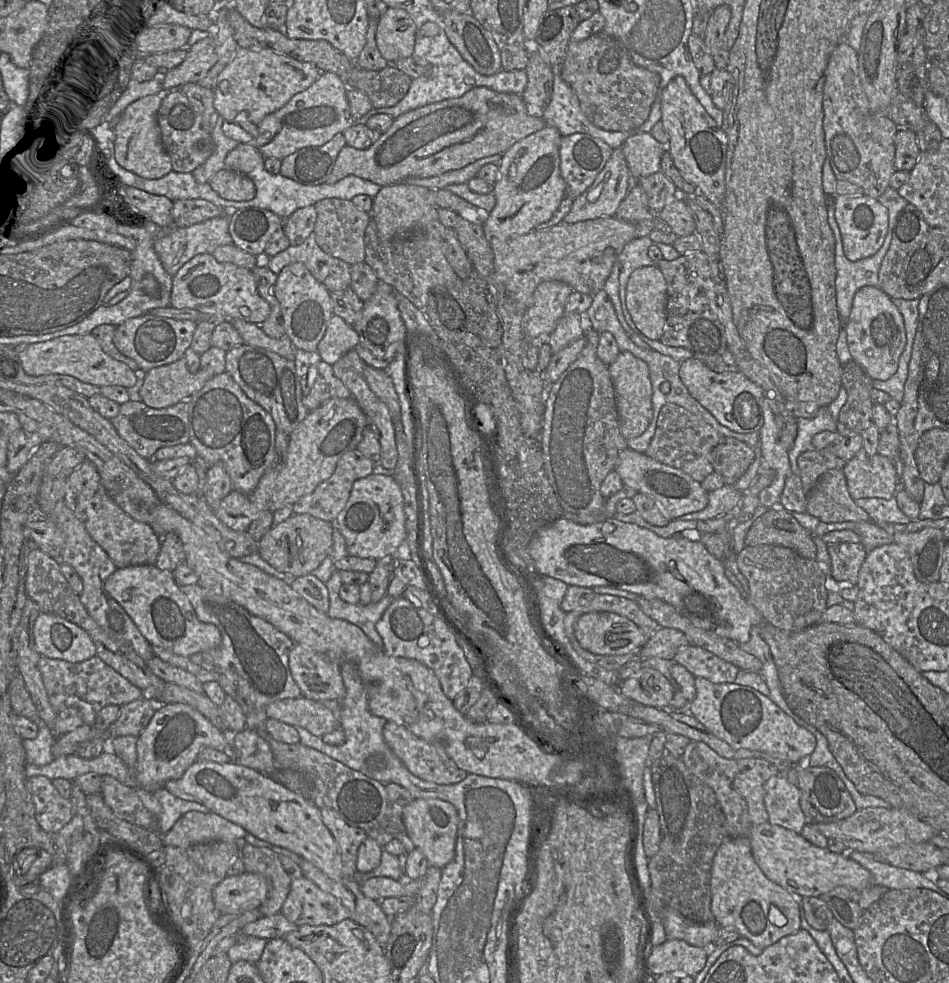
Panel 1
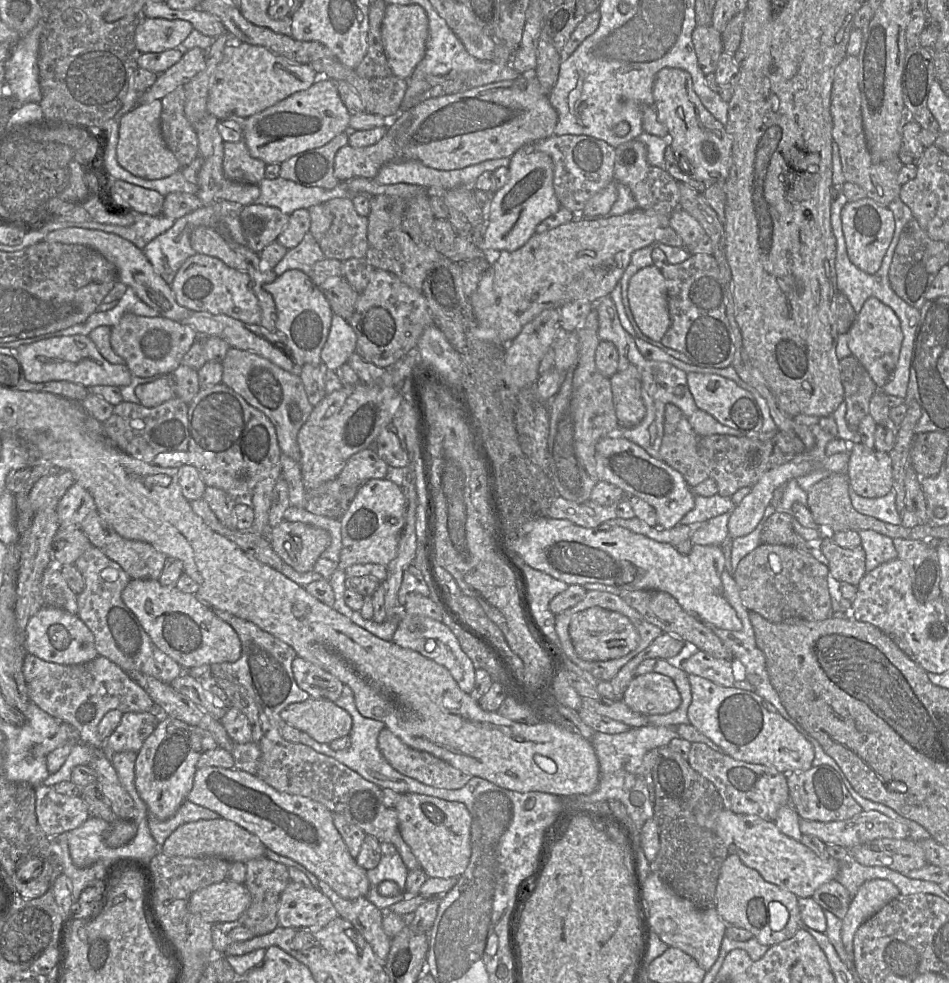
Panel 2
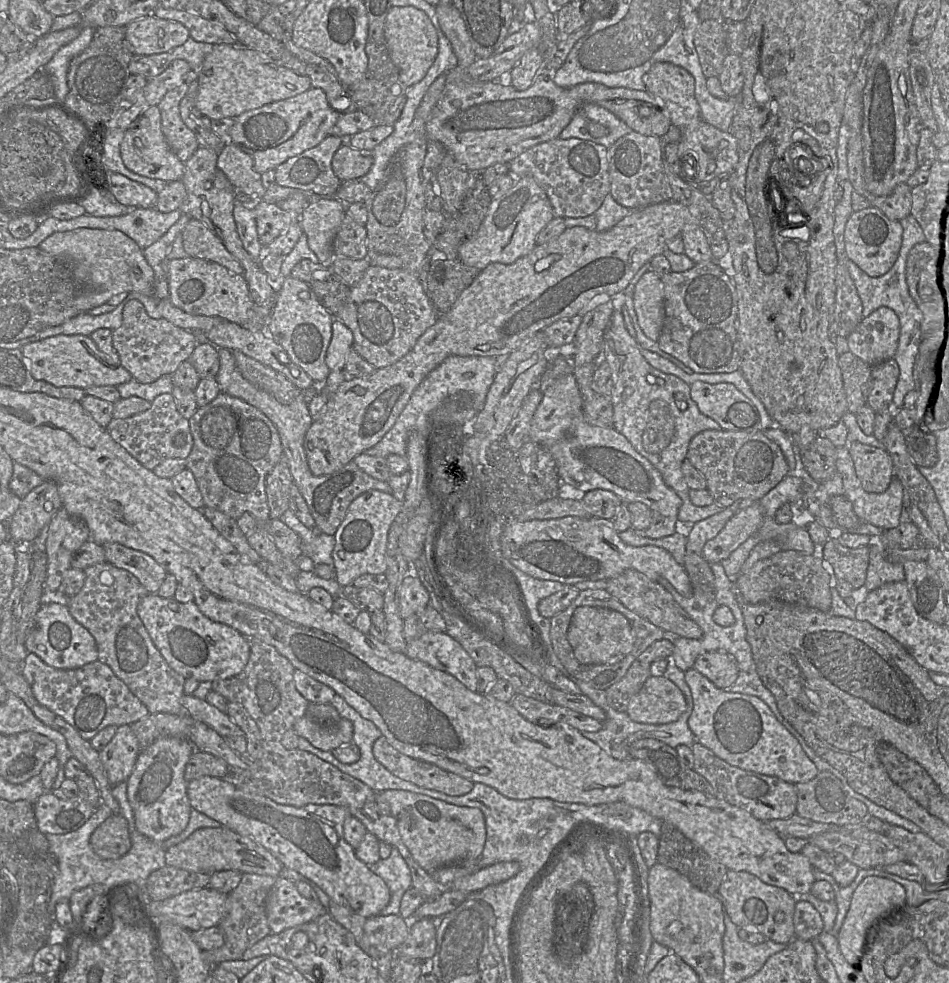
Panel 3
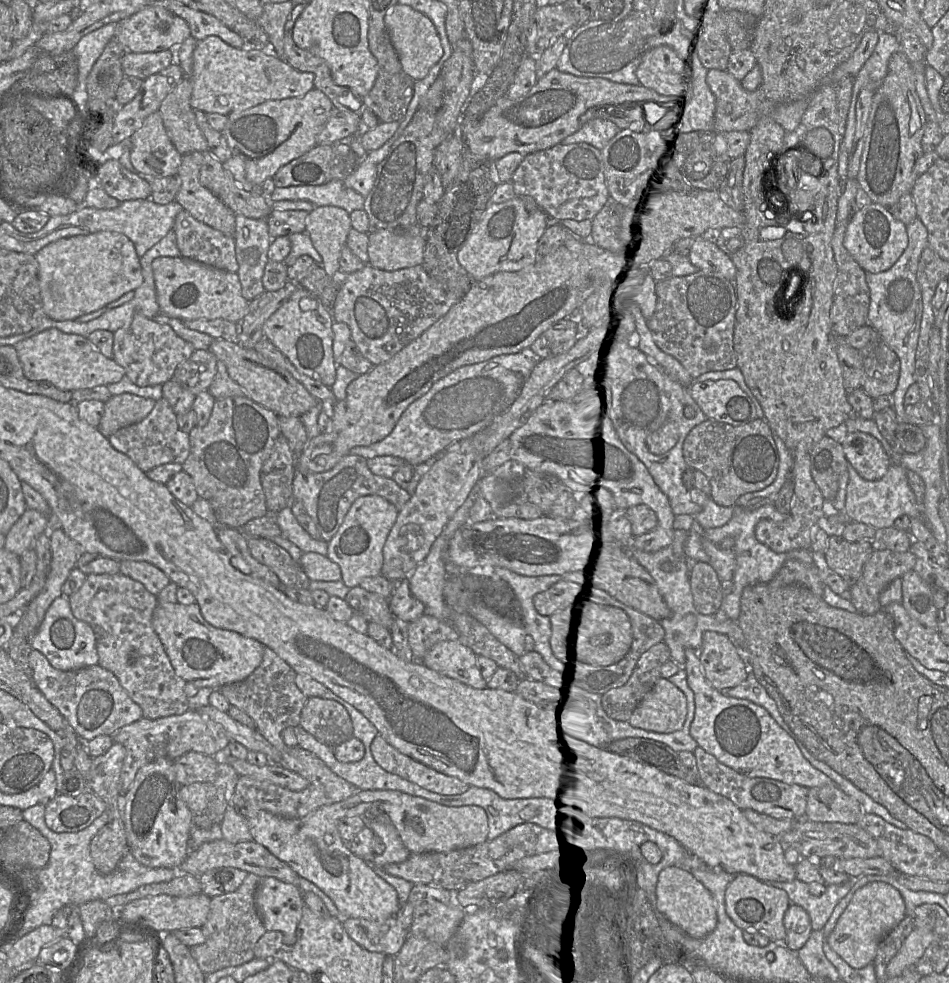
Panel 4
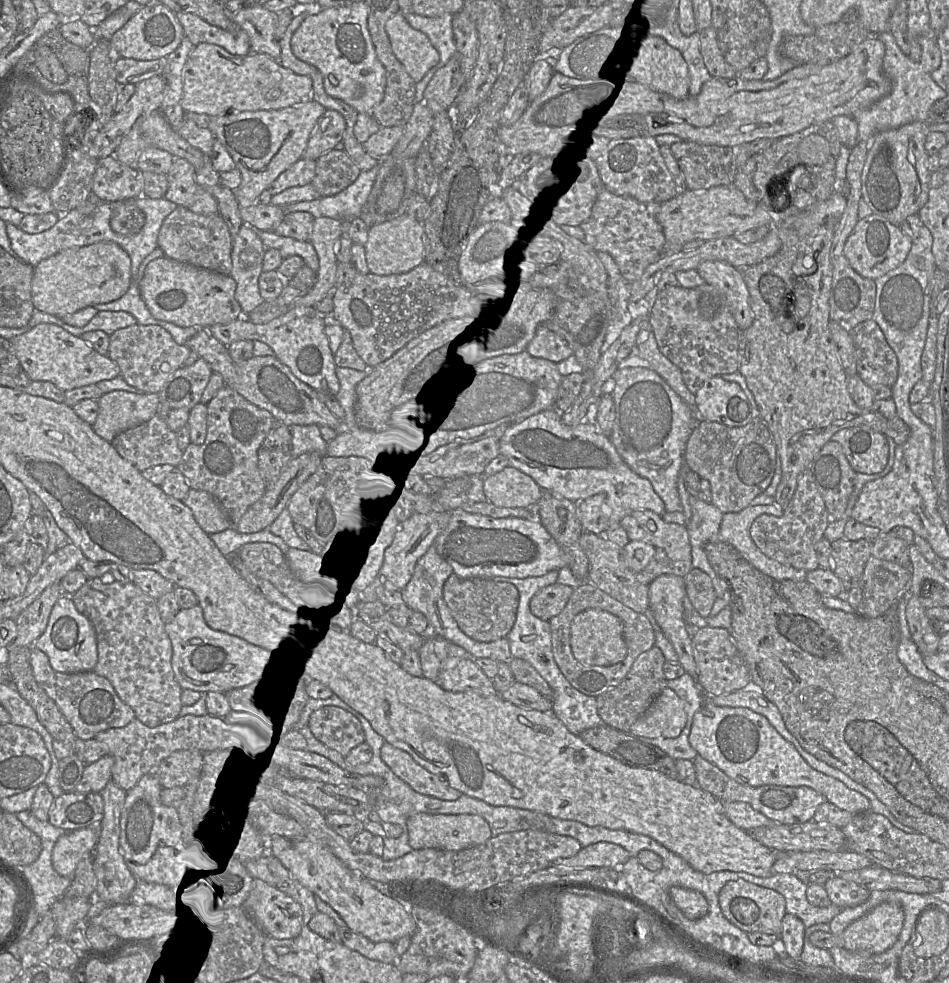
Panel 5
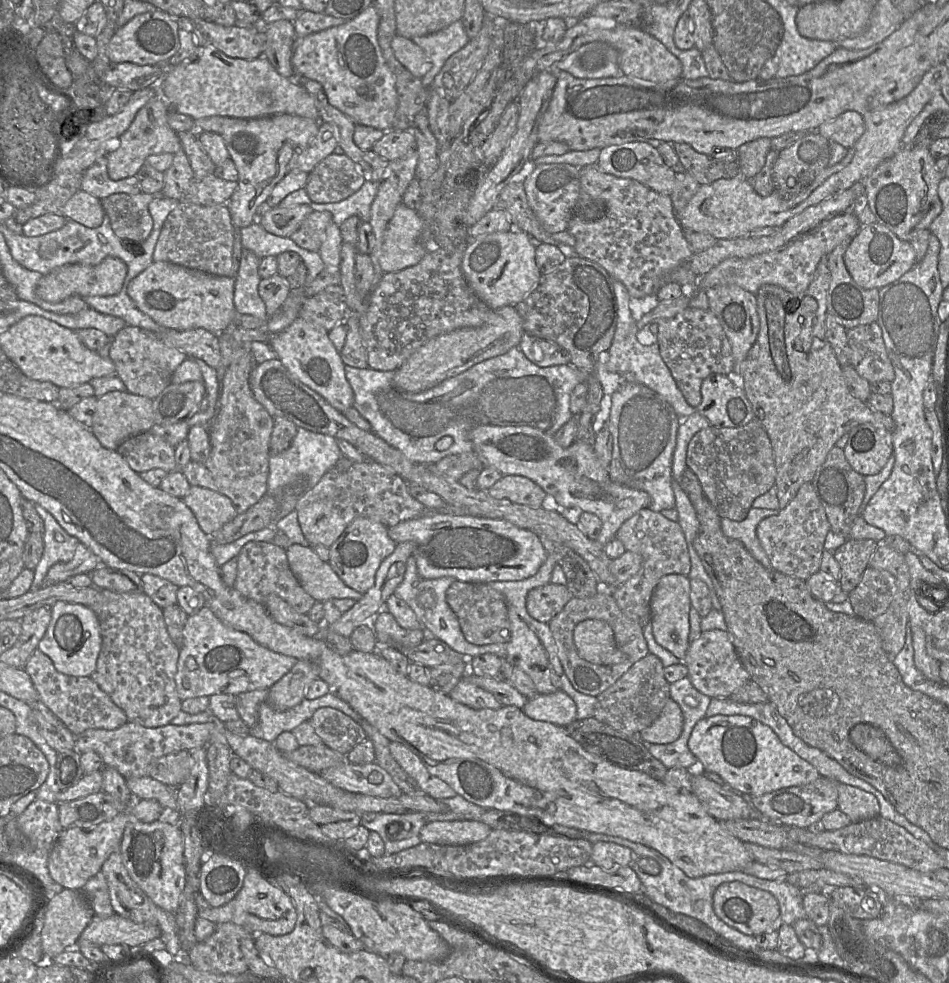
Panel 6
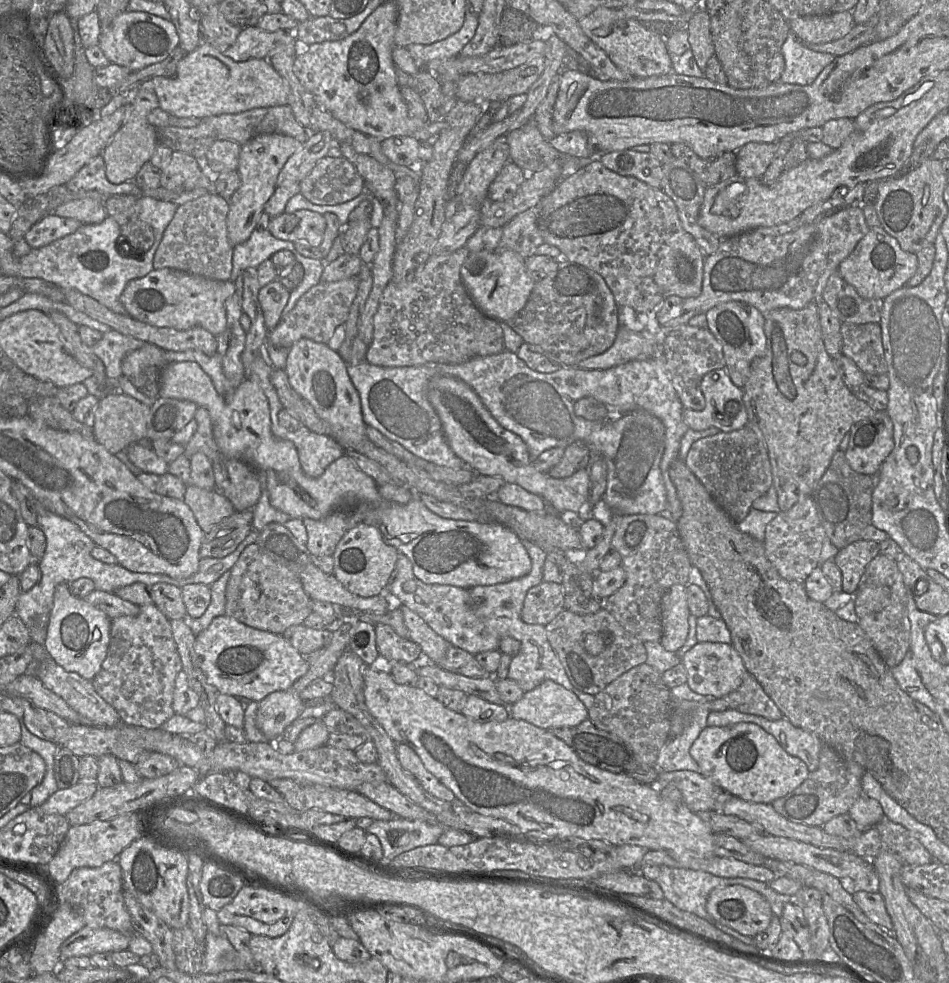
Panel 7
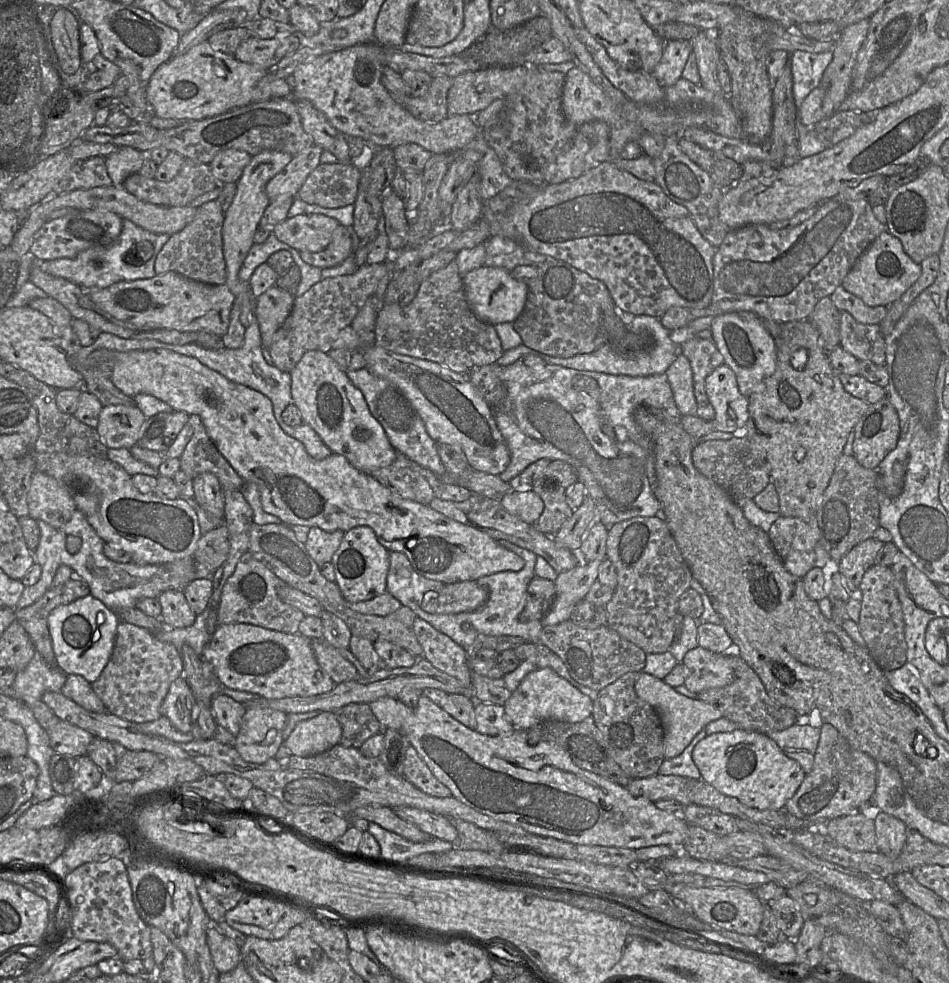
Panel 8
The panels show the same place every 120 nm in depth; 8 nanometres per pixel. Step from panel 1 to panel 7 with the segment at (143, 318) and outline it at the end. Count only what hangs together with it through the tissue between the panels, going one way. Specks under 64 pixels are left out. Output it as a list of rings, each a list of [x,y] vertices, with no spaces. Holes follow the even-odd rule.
[[[145,343],[125,356],[122,373],[139,391],[156,399],[159,397],[161,373],[168,364],[165,350]]]

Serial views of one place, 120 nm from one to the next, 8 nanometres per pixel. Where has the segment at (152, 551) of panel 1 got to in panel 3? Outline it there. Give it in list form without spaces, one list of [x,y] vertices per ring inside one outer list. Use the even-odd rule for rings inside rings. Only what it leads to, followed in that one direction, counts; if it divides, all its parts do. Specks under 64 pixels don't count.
[[[119,543],[102,546],[107,562],[133,574],[149,593],[158,593],[168,573],[153,557]]]

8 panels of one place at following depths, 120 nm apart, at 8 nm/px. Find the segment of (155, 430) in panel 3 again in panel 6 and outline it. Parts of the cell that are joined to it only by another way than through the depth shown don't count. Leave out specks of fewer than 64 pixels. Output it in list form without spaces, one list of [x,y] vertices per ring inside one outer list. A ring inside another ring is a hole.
[[[151,430],[126,439],[116,451],[137,473],[157,468],[170,473],[177,469],[175,447]]]

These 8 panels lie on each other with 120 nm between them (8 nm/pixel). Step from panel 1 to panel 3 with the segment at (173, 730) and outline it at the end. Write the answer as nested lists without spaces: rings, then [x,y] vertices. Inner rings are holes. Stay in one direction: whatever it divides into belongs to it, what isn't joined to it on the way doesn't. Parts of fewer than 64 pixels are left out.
[[[159,738],[141,750],[127,780],[127,796],[134,812],[136,828],[157,843],[179,835],[187,827],[192,807],[184,773],[194,751],[194,746],[187,738]]]

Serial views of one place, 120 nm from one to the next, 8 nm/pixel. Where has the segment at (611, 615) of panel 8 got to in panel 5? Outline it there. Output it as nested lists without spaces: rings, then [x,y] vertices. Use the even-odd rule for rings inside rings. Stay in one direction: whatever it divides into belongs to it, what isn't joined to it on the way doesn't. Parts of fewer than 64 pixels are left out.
[[[635,510],[626,515],[620,525],[630,541],[642,541],[655,548],[656,552],[650,563],[643,571],[636,574],[639,582],[650,585],[653,580],[666,574],[684,578],[693,568],[690,537],[685,525],[667,523],[661,515],[650,510]]]

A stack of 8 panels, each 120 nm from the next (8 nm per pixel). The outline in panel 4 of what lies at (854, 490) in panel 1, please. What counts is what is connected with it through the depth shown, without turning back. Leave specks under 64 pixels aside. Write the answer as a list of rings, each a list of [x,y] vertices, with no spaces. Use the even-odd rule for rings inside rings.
[[[848,432],[842,447],[850,465],[867,481],[881,479],[892,464],[882,444],[870,434]]]

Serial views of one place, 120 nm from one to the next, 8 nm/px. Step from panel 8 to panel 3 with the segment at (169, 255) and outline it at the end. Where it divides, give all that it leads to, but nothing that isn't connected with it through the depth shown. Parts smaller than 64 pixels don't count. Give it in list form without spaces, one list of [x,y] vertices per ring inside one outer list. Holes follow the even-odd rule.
[[[192,218],[183,231],[183,246],[191,257],[218,263],[236,274],[244,274],[242,264],[226,248],[222,240],[202,221]]]

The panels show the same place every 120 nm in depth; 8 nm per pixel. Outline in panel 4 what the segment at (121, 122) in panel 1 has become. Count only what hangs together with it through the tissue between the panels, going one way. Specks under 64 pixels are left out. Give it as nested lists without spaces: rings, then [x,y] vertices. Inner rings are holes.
[[[159,111],[150,114],[130,138],[130,160],[139,172],[153,177],[177,176],[182,155],[177,151],[165,130]]]

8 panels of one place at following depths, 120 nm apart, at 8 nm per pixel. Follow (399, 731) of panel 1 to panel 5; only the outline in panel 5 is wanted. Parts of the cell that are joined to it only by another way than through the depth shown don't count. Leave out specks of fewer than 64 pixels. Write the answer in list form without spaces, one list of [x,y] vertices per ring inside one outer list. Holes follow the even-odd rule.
[[[384,742],[381,747],[382,761],[393,773],[414,791],[440,800],[457,800],[462,793],[452,788],[442,777],[419,765],[406,751]]]

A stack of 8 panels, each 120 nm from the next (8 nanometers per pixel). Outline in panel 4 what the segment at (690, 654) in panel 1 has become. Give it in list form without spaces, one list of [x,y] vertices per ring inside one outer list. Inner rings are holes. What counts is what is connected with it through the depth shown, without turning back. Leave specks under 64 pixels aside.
[[[705,631],[698,654],[705,678],[720,692],[738,686],[749,674],[744,654],[724,634]]]

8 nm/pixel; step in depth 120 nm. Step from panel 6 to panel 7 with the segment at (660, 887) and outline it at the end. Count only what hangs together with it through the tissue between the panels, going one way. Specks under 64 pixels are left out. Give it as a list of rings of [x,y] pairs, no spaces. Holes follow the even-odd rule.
[[[660,866],[656,882],[661,887],[664,898],[678,909],[693,913],[735,939],[755,946],[754,937],[744,936],[715,921],[706,910],[710,892],[718,887],[738,885],[737,878],[722,878],[704,871]]]

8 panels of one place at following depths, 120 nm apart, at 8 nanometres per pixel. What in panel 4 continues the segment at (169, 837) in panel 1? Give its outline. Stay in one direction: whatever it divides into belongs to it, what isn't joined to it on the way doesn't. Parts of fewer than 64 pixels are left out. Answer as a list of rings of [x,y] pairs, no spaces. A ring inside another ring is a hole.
[[[225,839],[206,842],[191,850],[179,870],[200,877],[205,872],[221,867],[235,867],[261,878],[274,877],[280,881],[299,886],[300,876],[285,862],[278,859],[263,845],[252,841],[230,843]]]

